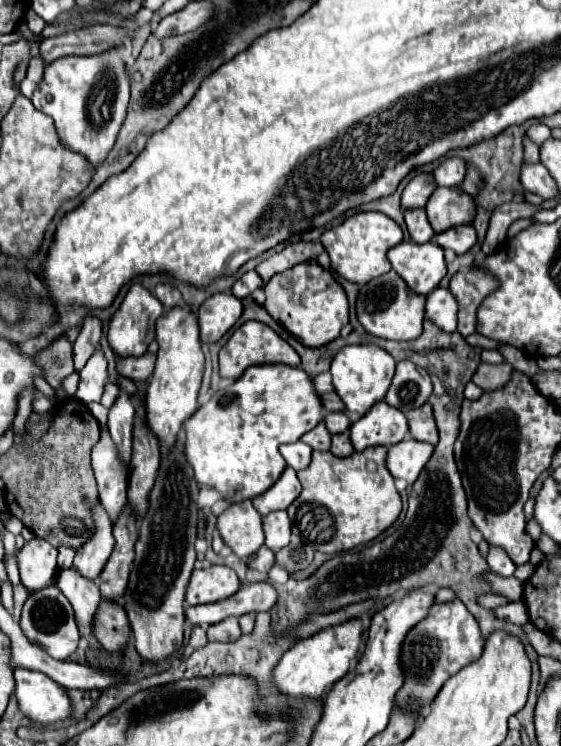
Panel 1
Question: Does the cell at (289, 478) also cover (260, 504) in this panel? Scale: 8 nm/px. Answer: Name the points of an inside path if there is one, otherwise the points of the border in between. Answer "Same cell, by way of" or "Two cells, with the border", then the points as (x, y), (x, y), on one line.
Same cell, by way of (276, 494)

